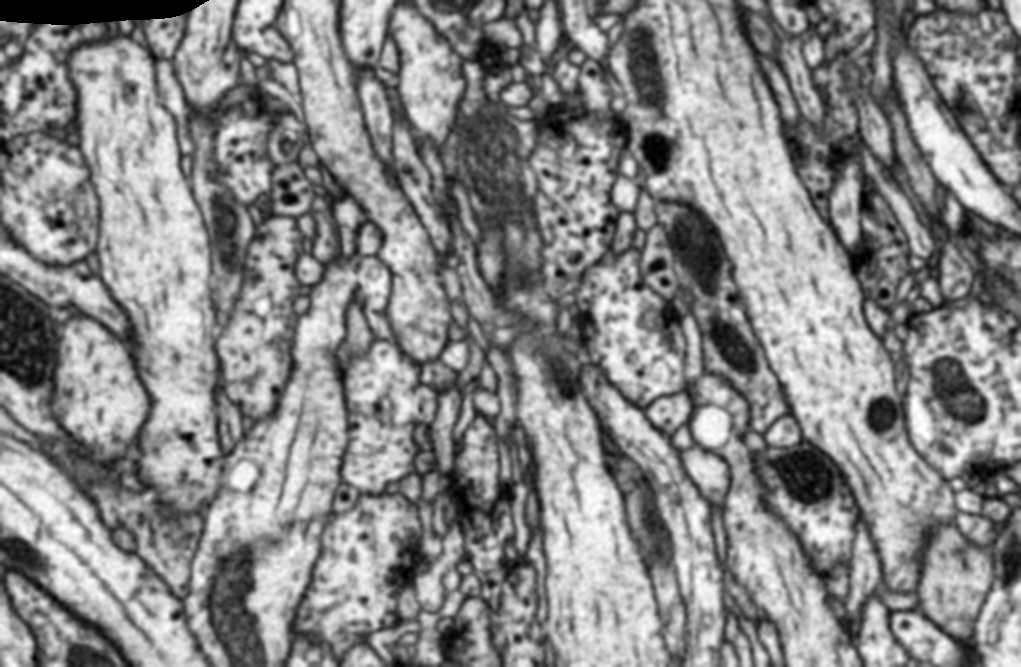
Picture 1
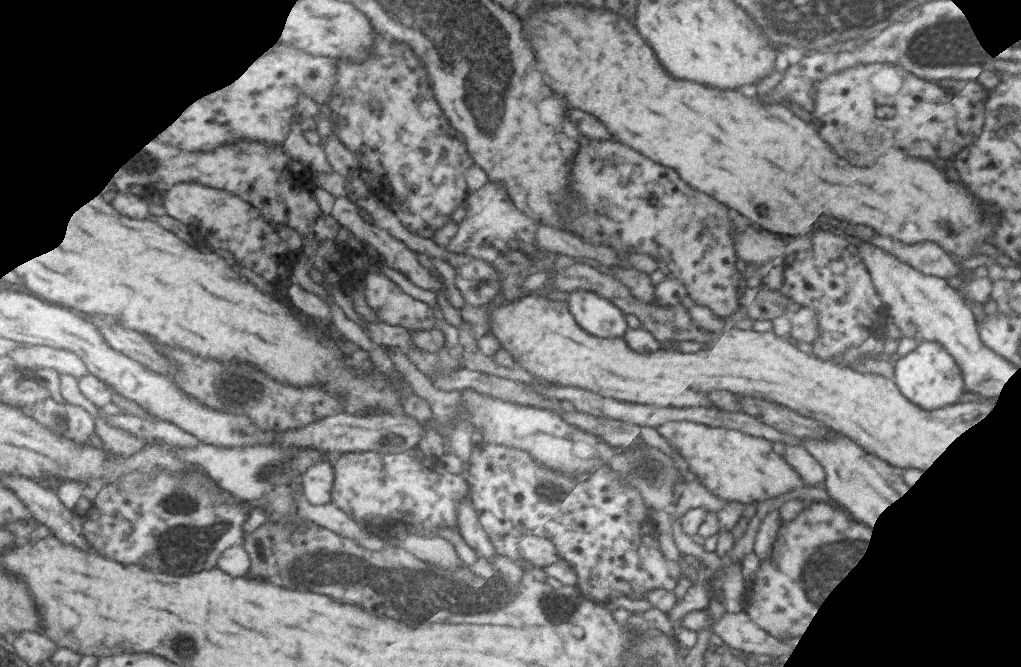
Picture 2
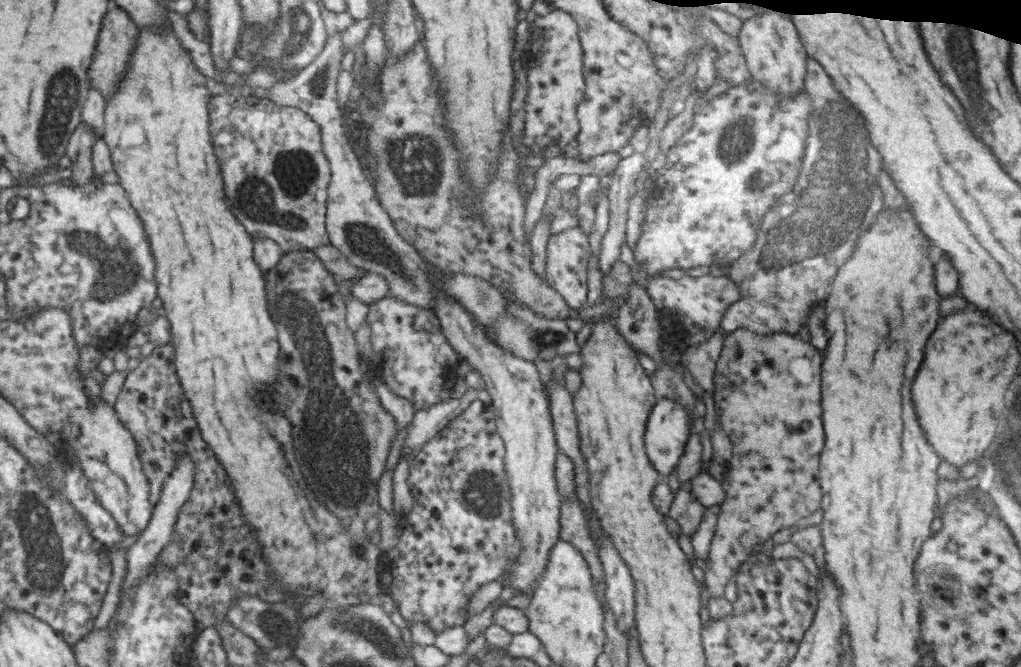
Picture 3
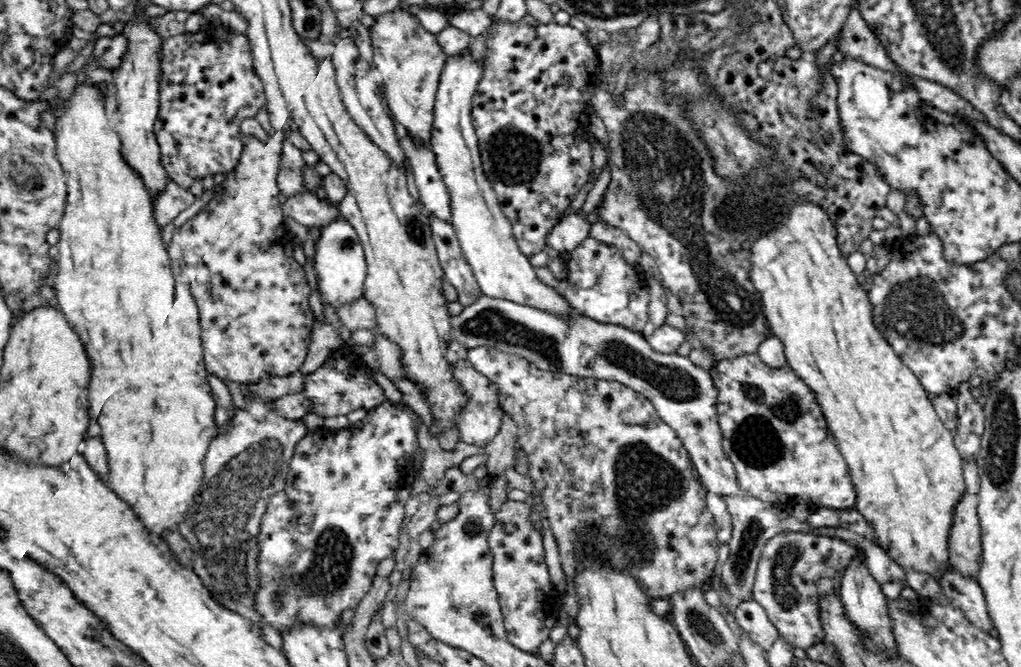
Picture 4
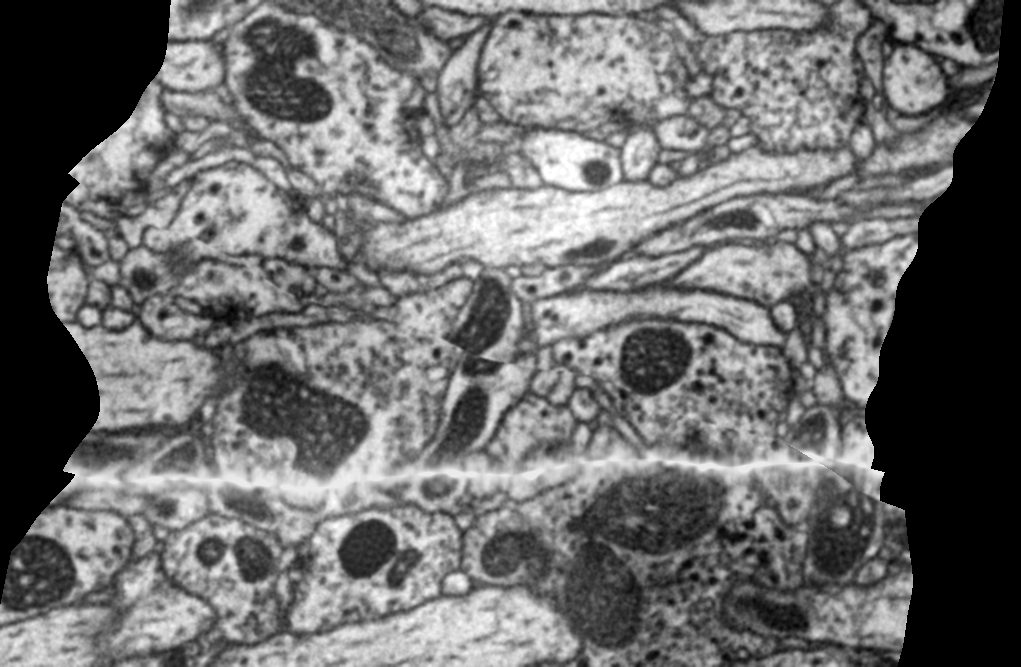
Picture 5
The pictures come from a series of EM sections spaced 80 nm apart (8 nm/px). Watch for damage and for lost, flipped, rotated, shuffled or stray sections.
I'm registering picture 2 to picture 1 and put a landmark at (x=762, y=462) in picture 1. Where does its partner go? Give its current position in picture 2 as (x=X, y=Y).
(x=219, y=523)

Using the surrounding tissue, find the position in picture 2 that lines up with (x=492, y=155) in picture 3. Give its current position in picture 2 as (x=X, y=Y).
(x=265, y=317)

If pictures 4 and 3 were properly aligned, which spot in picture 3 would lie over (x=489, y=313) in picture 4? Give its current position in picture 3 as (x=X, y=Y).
(x=536, y=348)

